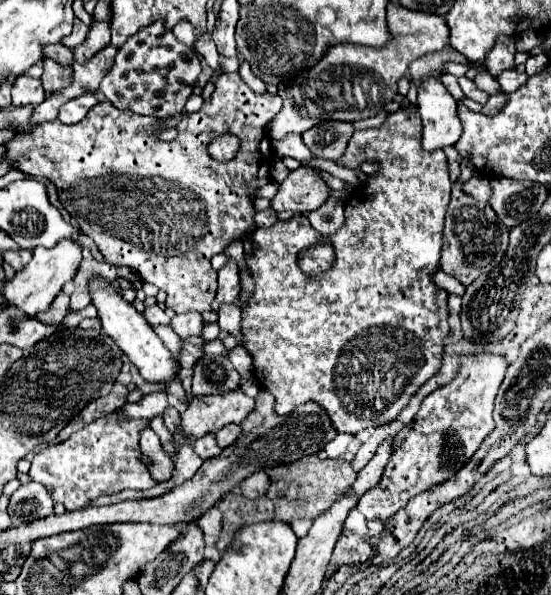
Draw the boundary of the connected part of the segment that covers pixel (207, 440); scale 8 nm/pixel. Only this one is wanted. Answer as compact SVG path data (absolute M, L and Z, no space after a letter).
M209 434L205 438L199 438L195 444L193 444L193 450L195 454L201 458L201 460L209 460L213 456L217 456L221 452L221 448L215 444L215 434Z

